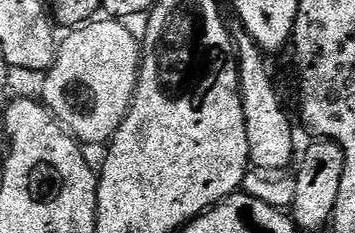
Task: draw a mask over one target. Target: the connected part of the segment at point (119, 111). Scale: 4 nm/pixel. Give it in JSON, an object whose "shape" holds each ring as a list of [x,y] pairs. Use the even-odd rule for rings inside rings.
{"shape":[[[96,18],[68,31],[67,37],[64,40],[62,37],[58,45],[55,60],[42,77],[42,80],[44,79],[42,103],[47,111],[84,145],[106,145],[119,129],[131,108],[131,99],[135,96],[135,87],[139,81],[141,44],[136,33],[134,36],[126,26],[128,26],[126,23],[118,19]]]}

